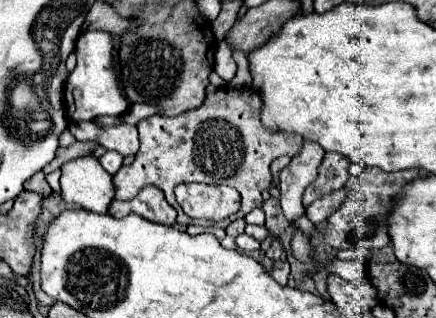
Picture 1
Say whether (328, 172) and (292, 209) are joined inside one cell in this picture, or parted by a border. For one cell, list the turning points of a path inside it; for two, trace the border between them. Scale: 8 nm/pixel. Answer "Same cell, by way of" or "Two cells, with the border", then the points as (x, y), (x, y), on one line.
Two cells, with the border (305, 207), (302, 202), (304, 190), (316, 179), (318, 168), (324, 159), (325, 152)

